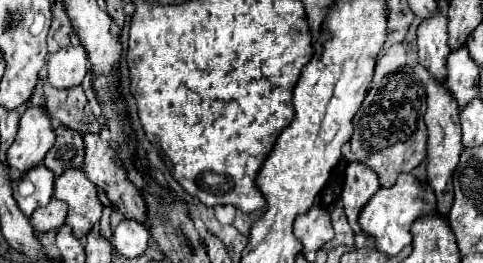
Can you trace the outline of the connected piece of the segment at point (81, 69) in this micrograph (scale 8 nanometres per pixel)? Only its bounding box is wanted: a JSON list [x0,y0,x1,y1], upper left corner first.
[48,46,88,88]

